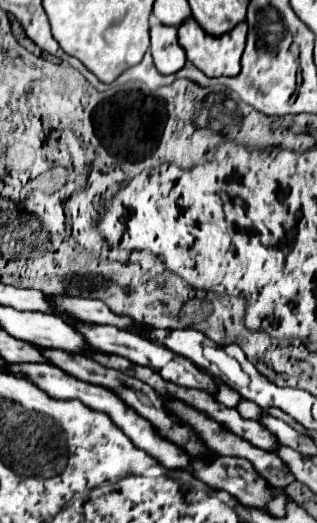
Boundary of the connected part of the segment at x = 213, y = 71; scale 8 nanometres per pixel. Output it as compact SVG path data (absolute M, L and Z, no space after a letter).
M188 18L178 28L178 42L184 48L188 62L192 62L206 76L236 76L241 70L241 57L244 52L244 44L246 44L246 30L248 30L248 26L246 26L246 22L242 22L234 30L230 30L222 36L210 36L196 24L196 20Z

